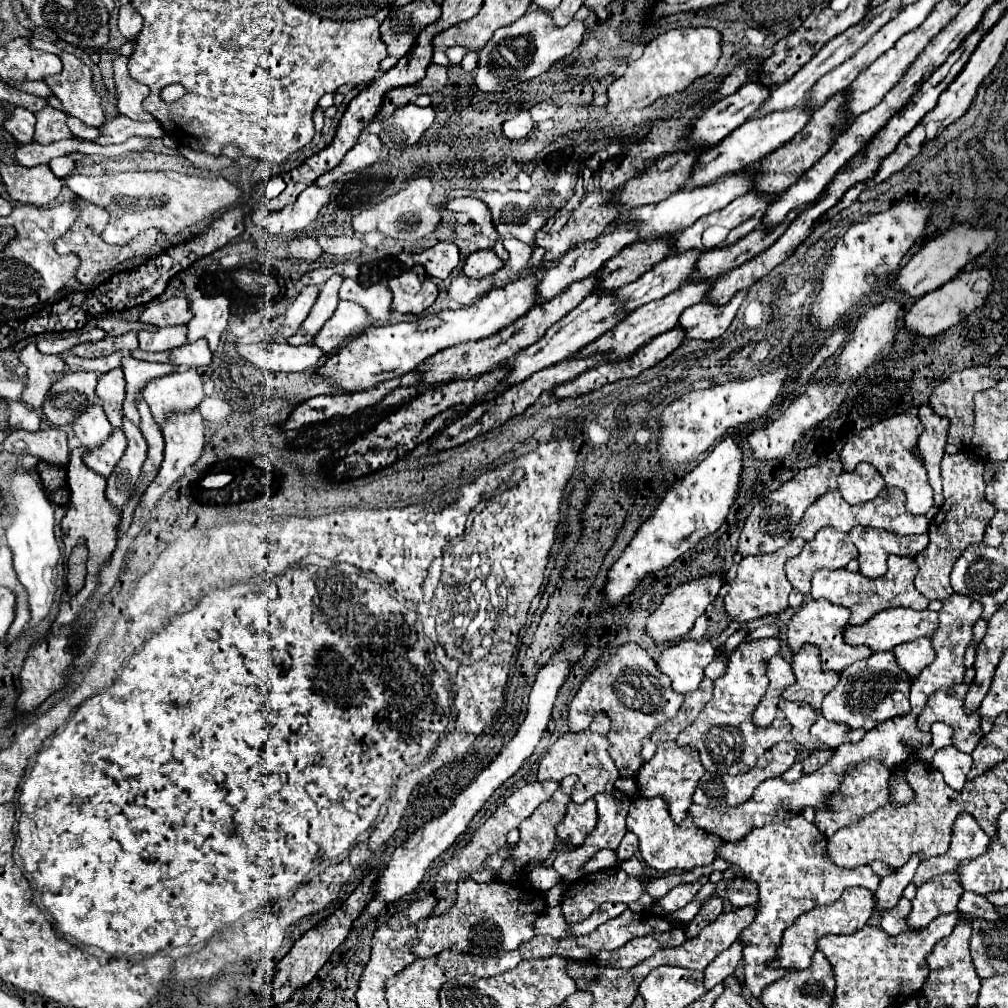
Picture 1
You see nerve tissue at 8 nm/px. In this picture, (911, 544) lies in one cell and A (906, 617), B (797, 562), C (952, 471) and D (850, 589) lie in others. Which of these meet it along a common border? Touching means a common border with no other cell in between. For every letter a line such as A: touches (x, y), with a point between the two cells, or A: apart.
A: apart
B: touches (853, 544)
C: touches (925, 547)
D: touches (886, 566)

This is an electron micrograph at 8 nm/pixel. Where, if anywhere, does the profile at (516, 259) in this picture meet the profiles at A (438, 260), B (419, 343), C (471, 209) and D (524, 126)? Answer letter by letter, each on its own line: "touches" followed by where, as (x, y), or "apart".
A: apart
B: touches (519, 275)
C: touches (506, 249)
D: apart

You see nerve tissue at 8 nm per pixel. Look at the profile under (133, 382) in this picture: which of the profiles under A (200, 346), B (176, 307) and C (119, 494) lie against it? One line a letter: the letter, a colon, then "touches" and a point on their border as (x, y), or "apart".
A: touches (151, 361)
B: apart
C: touches (131, 421)

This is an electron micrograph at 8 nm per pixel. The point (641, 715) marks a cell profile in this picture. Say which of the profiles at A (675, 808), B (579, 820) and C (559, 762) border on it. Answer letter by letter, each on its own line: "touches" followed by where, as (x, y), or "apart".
A: touches (640, 770)
B: apart
C: touches (606, 737)

